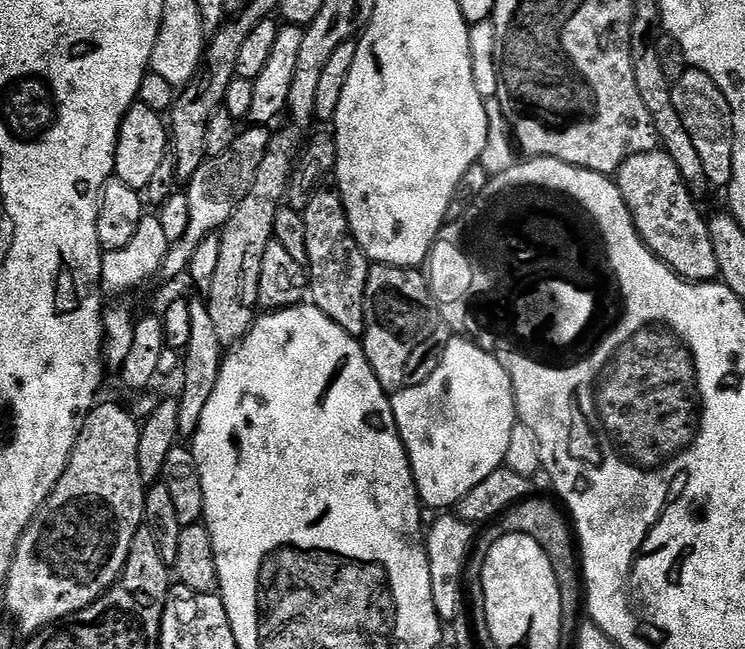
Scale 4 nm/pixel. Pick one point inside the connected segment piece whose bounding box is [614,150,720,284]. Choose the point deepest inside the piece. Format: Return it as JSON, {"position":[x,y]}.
{"position":[665,215]}

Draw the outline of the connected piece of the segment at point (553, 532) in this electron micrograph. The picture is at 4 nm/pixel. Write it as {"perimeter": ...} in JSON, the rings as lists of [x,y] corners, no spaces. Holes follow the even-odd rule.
{"perimeter":[[[539,494],[522,500],[508,509],[503,516],[499,517],[499,535],[526,534],[546,550],[546,558],[556,568],[556,581],[558,590],[562,594],[562,610],[566,614],[581,611],[582,608],[582,561],[578,555],[578,544],[574,539],[574,528],[566,515],[565,509],[555,499],[543,500]],[[553,500],[553,501],[552,501]],[[556,504],[557,505],[556,505]]]}

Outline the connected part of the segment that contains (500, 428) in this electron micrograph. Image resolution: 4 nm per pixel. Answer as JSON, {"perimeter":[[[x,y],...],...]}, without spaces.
{"perimeter":[[[468,338],[460,339],[464,340],[449,339],[438,370],[434,370],[426,382],[409,384],[390,396],[396,430],[404,443],[421,505],[440,508],[436,510],[451,509],[462,497],[470,494],[482,478],[502,467],[506,450],[510,447],[510,434],[518,423],[508,371],[487,347]]]}

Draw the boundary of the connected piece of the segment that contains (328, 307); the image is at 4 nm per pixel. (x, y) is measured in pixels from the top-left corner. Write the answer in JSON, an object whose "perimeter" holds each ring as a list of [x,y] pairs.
{"perimeter":[[[323,188],[313,191],[302,213],[306,226],[310,300],[322,310],[322,314],[326,314],[326,318],[330,318],[330,322],[360,338],[364,334],[364,294],[370,261],[350,230],[339,191]]]}

